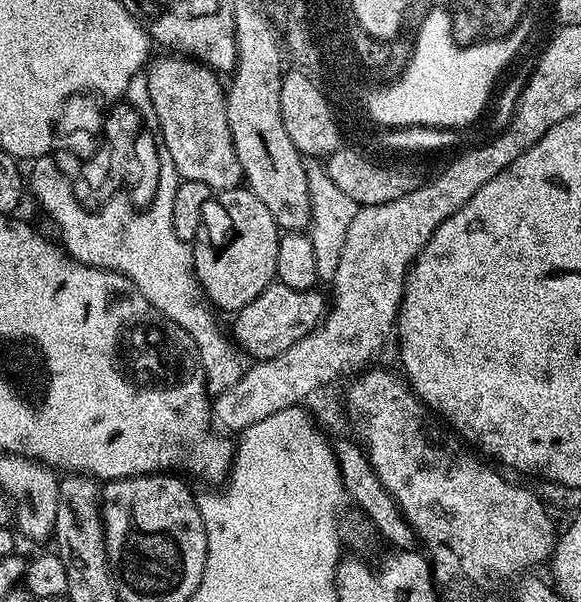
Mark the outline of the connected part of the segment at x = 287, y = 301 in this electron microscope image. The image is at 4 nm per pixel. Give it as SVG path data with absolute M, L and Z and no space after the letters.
M281 283L270 285L263 293L256 295L252 303L248 303L233 314L235 337L233 340L237 348L247 358L250 356L250 359L275 357L288 351L292 343L304 339L312 330L323 324L328 312L328 301L318 292L317 288L300 290Z

